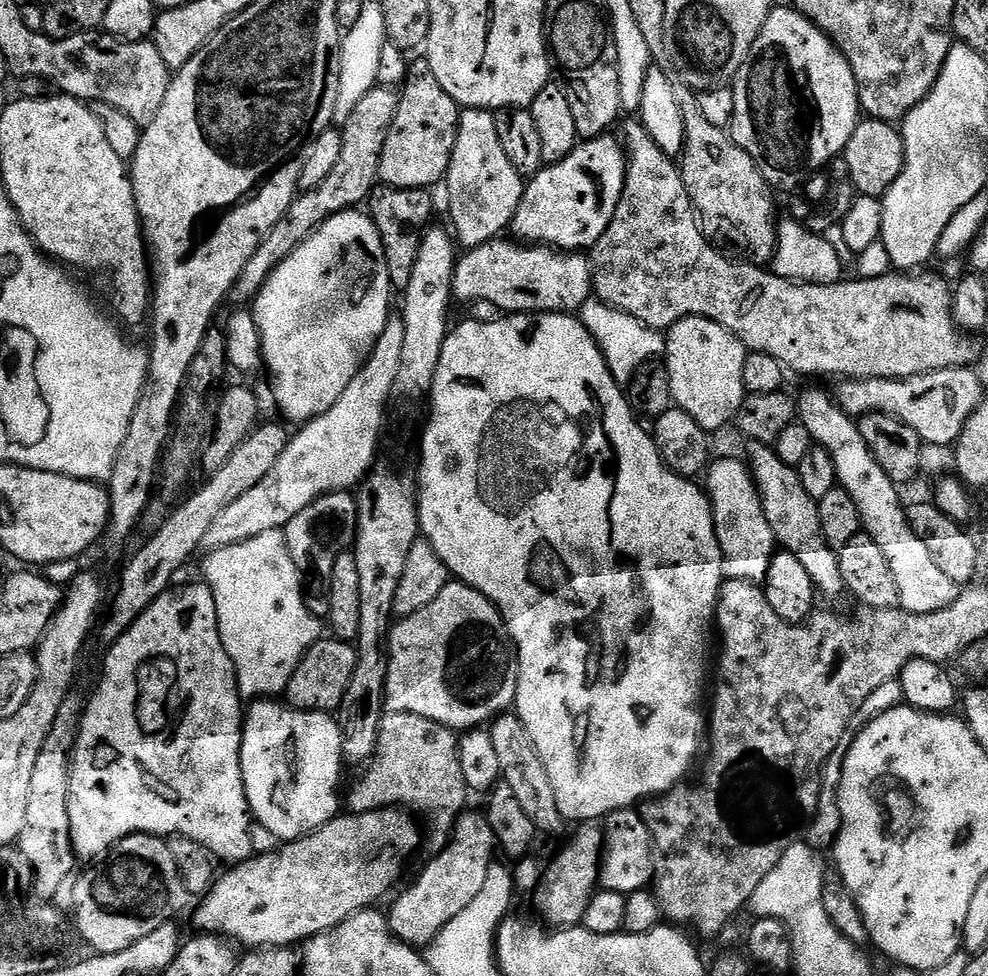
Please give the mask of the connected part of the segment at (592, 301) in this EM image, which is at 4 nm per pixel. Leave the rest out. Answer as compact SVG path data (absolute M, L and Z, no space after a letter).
M589 298L580 307L578 318L595 336L613 378L622 386L631 385L637 372L645 364L659 361L665 355L666 336L663 331L648 328L642 322L638 322L638 318L625 312L619 312L618 309L612 308L609 304L601 304L595 298Z

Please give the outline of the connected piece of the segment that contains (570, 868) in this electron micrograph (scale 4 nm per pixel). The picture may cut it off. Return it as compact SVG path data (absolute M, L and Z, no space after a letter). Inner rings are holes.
M584 822L572 836L572 841L556 856L556 861L544 872L540 885L536 888L536 908L540 911L539 919L553 929L577 927L586 914L586 906L590 906L592 896L600 883L600 857L604 854L604 830L599 823Z

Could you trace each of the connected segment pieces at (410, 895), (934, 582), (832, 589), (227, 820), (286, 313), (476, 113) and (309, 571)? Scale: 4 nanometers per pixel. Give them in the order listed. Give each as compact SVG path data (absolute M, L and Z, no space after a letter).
M465 811L451 829L451 836L452 841L421 870L420 877L393 902L392 909L387 909L388 929L403 944L431 945L442 930L442 926L446 926L446 922L451 922L453 918L458 918L458 914L462 914L462 910L466 910L466 906L470 906L470 902L474 902L474 898L478 898L482 885L486 882L486 873L494 862L492 851L495 853L498 848L496 835L490 826L487 815L483 811Z
M804 392L798 396L798 420L806 426L806 430L810 430L813 441L830 454L837 485L854 498L863 531L874 538L882 554L886 554L886 562L890 562L890 571L894 573L894 582L898 582L900 607L914 614L930 614L954 603L958 586L942 574L938 562L930 558L926 544L914 534L905 505L900 505L900 496L896 493L899 492L898 486L886 478L886 472L878 466L874 454L870 454L870 446L866 446L862 438L859 423L845 414L829 393L827 396L824 392Z
M758 444L751 450L753 451L752 460L750 459L752 481L756 484L762 510L766 514L766 522L770 522L770 530L777 545L783 551L794 554L798 562L802 562L821 597L843 593L845 587L837 549L831 548L822 534L819 503L810 498L810 494L806 494L806 486L802 486L799 471L786 466L786 462L778 458L775 447Z
M207 583L188 584L185 588L179 586L173 587L171 590L163 592L157 600L148 607L145 612L131 626L128 632L117 638L116 643L107 649L108 657L104 660L104 677L100 680L100 685L96 688L92 700L87 701L84 715L80 717L80 732L76 735L76 745L72 751L72 773L70 774L70 782L68 783L68 814L70 816L70 834L72 836L72 851L77 857L80 856L84 862L92 862L97 858L103 858L108 855L109 851L116 847L116 843L125 840L127 836L132 836L136 832L145 832L151 836L163 836L165 838L183 838L185 840L193 840L203 846L206 851L211 854L217 861L232 860L228 862L243 862L253 855L251 846L251 828L254 820L250 815L248 799L246 798L246 790L244 789L244 779L242 778L242 766L240 765L240 743L244 737L242 727L242 708L240 712L240 704L242 705L242 697L240 687L236 681L236 667L232 665L230 654L226 654L226 646L222 646L222 638L218 630L218 614L214 606L214 594L208 589Z
M349 210L330 218L272 271L255 298L254 315L264 346L264 368L272 375L277 406L292 420L307 422L338 402L388 321L394 289L386 270L384 247L371 215L362 213Z
M482 108L463 109L446 177L448 216L459 247L477 248L507 233L522 202L525 183L525 177L510 166L510 160L502 151L502 142L498 142L495 115Z
M351 491L331 492L306 506L283 528L286 546L296 563L301 577L305 581L320 580L327 582L330 574L334 574L336 557L349 551L356 543L356 523L358 522L358 506L356 496Z

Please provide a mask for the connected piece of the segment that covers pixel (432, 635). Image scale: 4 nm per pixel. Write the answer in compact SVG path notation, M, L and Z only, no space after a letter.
M449 582L442 594L430 602L430 606L418 610L418 614L403 617L391 629L388 638L388 681L384 687L388 712L418 714L453 730L476 730L515 705L519 677L520 659L516 644L500 611L491 600L468 584Z

